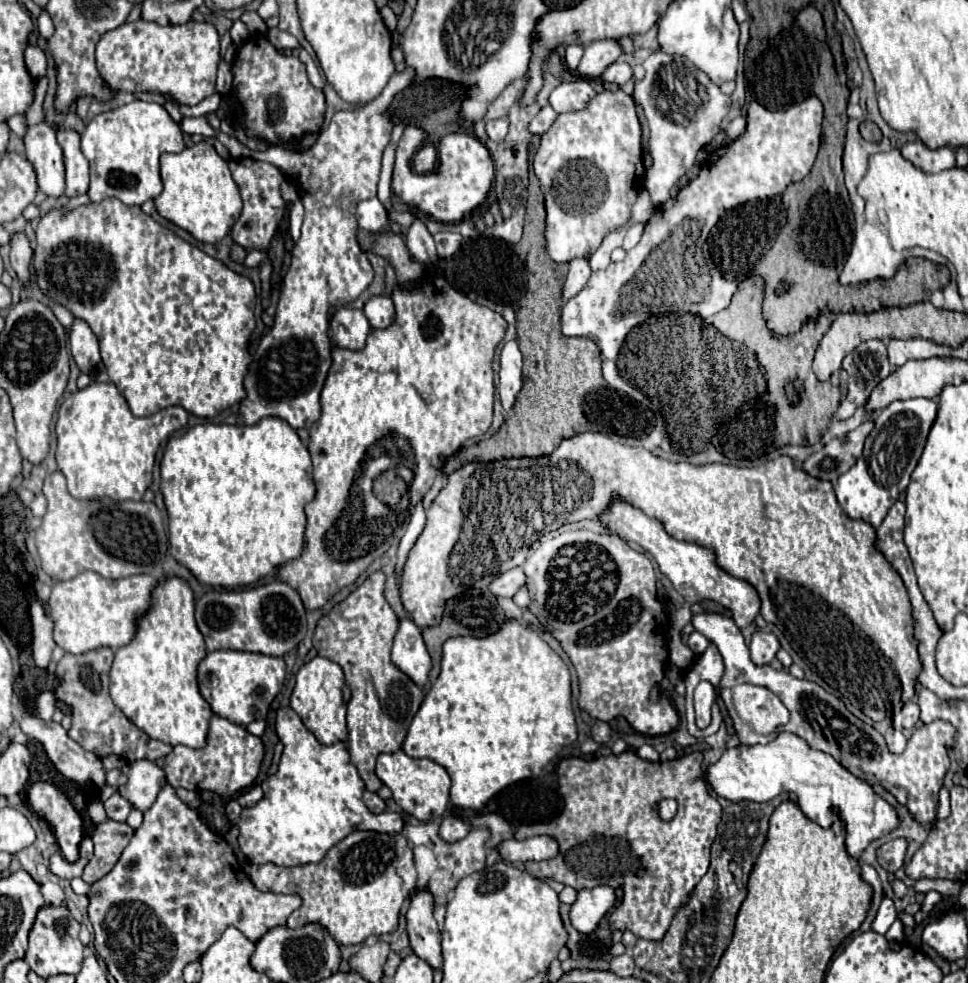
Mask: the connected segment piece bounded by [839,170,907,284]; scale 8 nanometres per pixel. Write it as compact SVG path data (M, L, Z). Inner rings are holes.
M847 170L847 190L849 190L849 196L851 196L851 202L853 202L853 214L855 214L855 240L853 240L853 248L851 248L851 254L845 262L845 268L839 276L839 282L841 284L859 284L859 282L867 282L867 280L875 280L875 278L891 278L897 268L903 264L905 254L903 252L895 252L889 244L889 238L885 236L883 228L875 226L875 224L869 224L865 220L865 202L863 198L857 194L857 184L861 180L863 172L849 172Z

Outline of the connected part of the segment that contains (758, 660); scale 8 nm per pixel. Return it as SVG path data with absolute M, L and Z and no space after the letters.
M755 630L751 636L751 642L749 642L749 650L751 650L751 660L755 664L759 664L759 666L769 664L779 650L779 640L771 632Z

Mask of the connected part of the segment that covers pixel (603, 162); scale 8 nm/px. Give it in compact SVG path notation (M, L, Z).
M603 90L595 94L583 112L559 114L553 126L541 136L541 146L533 156L533 170L541 182L547 208L547 252L553 262L567 262L571 258L589 258L603 242L603 238L631 218L631 208L643 188L643 152L641 128L633 98L623 90Z

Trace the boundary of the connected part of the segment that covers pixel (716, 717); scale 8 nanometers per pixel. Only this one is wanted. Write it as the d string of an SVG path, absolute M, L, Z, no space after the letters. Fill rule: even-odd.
M709 644L709 648L695 658L693 666L687 670L685 674L685 684L687 684L687 728L689 728L689 734L695 736L695 738L707 738L711 734L715 734L723 722L723 716L721 716L721 710L719 710L719 704L715 702L713 704L713 720L711 724L705 728L705 730L699 730L695 726L695 714L693 714L693 690L695 686L701 682L701 680L707 680L711 684L719 684L721 676L723 676L723 658L717 650L715 644Z

